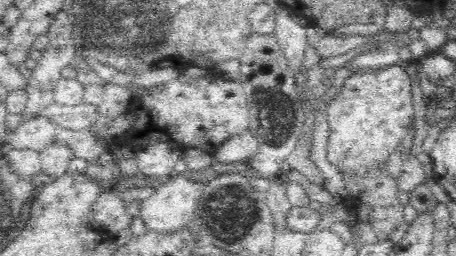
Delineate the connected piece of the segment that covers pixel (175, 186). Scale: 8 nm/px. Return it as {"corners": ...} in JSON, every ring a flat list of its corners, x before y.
{"corners":[[173,174,160,181,154,195,142,201,138,217,147,230,180,230,193,221,204,187,198,181,190,181,186,174]]}

